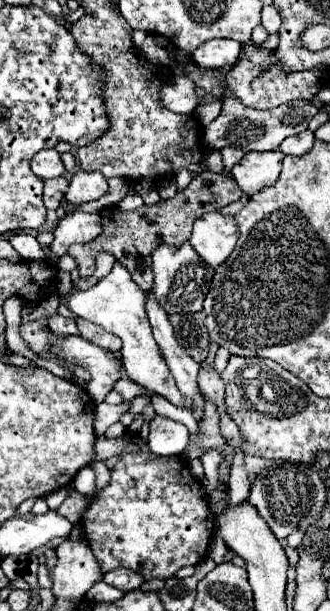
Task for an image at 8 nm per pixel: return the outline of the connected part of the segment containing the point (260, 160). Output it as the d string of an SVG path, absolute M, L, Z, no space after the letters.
M279 149L267 153L247 153L241 163L233 167L233 179L243 193L259 193L263 187L275 185L279 179L283 157L285 155Z

